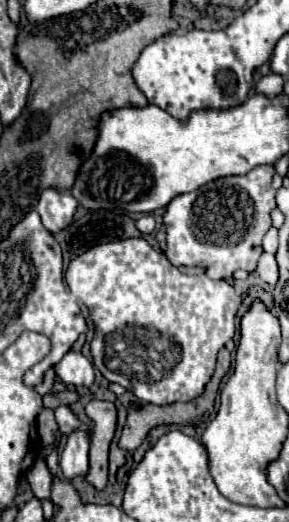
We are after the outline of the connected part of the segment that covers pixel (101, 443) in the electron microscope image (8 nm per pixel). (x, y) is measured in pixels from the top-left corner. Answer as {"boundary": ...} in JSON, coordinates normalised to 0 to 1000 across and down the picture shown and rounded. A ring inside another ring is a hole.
{"boundary":[[[315,768],[294,780],[301,799],[329,810],[315,837],[315,898],[301,906],[301,921],[329,937],[356,937],[370,929],[370,898],[377,898],[377,852],[405,822],[405,784],[370,768]]]}

